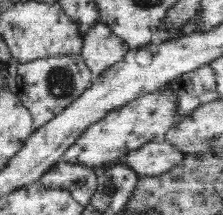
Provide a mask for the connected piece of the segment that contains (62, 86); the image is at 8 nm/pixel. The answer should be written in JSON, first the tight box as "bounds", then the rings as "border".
{"bounds":[17,54,95,129],"border":[[[81,54],[45,57],[21,64],[17,63],[17,95],[33,117],[35,129],[41,128],[57,114],[61,114],[69,104],[75,102],[95,80],[93,71],[85,63]]]}

